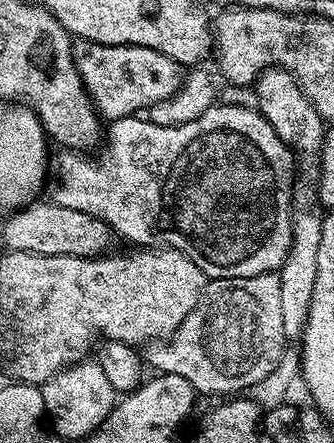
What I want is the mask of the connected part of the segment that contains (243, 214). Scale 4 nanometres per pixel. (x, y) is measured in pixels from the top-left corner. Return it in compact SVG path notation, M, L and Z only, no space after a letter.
M215 105L203 113L203 117L195 117L195 121L187 121L183 125L155 125L145 117L130 117L114 119L108 124L103 135L103 142L96 152L97 159L89 163L90 156L76 153L69 149L57 159L57 172L52 172L53 183L52 202L67 209L79 209L83 213L91 213L103 220L108 227L112 227L118 236L121 235L129 243L138 243L141 249L149 249L162 239L164 246L170 251L178 251L185 255L205 274L206 280L234 279L235 277L255 277L280 272L283 261L293 244L293 159L295 152L292 147L281 142L275 129L261 116L261 112L252 107L236 107Z

